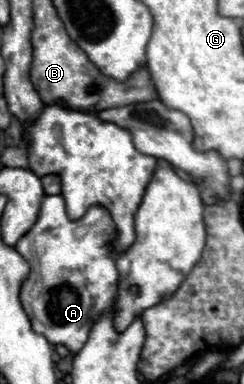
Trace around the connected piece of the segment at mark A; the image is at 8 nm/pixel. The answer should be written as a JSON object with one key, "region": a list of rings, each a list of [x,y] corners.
{"region":[[[46,195],[36,225],[16,243],[16,251],[30,263],[30,273],[20,289],[22,307],[32,321],[32,329],[52,345],[62,343],[78,353],[92,325],[114,303],[118,273],[112,241],[116,235],[108,209],[94,205],[82,219],[74,221],[66,213],[62,195]]]}

